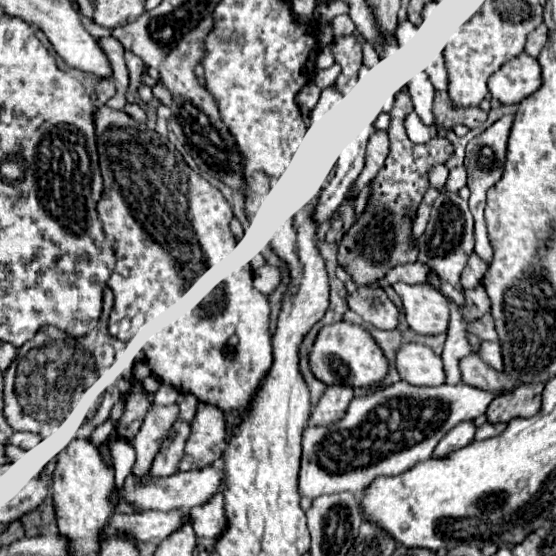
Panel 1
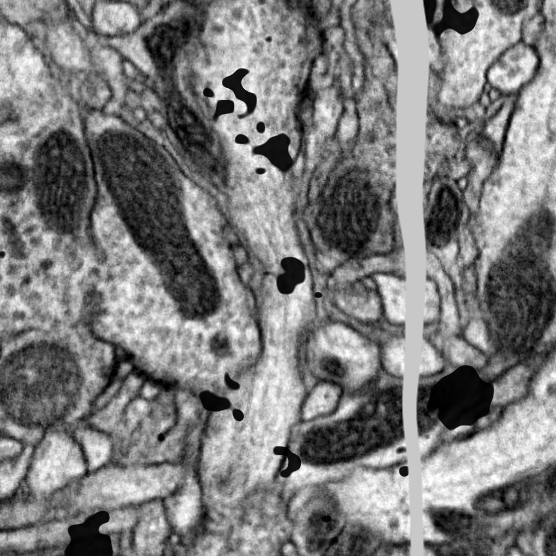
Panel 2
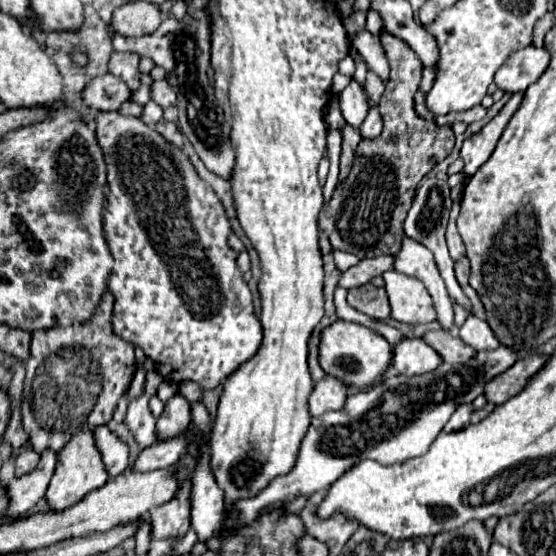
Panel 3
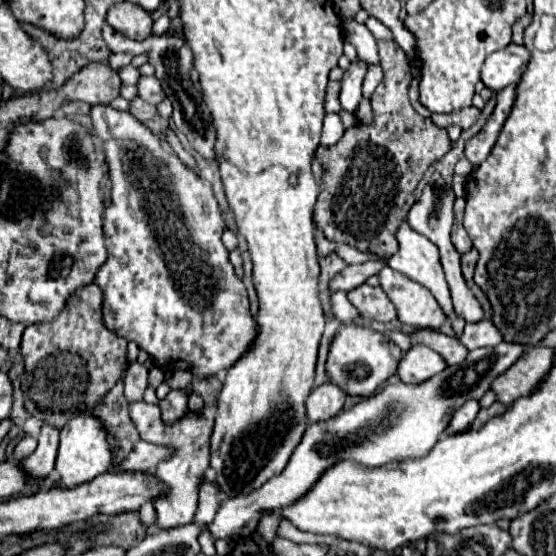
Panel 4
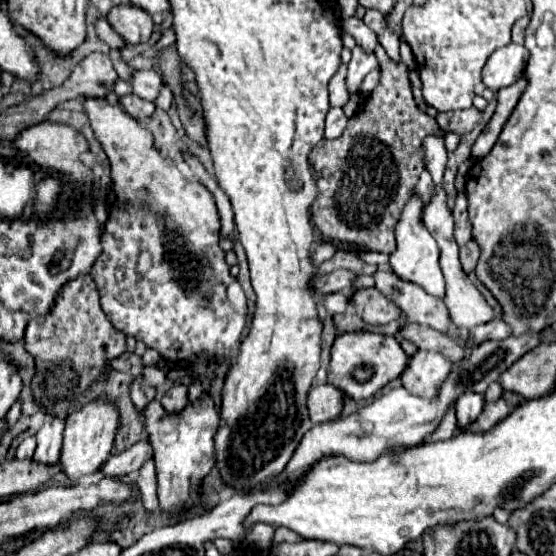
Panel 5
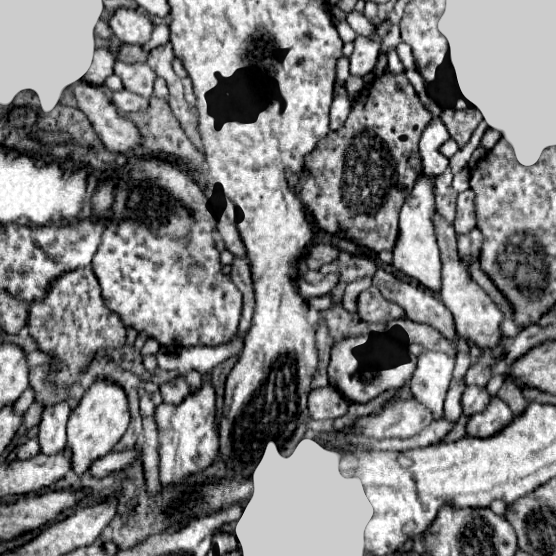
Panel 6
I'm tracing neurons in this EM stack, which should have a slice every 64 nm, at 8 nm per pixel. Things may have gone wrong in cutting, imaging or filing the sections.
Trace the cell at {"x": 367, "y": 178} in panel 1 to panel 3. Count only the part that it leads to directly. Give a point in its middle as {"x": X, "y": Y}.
{"x": 373, "y": 126}

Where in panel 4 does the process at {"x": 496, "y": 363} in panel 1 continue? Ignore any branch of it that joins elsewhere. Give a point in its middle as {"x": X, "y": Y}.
{"x": 484, "y": 334}

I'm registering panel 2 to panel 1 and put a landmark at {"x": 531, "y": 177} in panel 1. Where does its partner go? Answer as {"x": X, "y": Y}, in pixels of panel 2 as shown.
{"x": 528, "y": 170}

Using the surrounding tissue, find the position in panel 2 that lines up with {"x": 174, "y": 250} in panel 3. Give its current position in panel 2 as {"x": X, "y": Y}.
{"x": 163, "y": 247}

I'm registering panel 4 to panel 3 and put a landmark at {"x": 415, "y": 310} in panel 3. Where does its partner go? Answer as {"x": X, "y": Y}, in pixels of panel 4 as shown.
{"x": 417, "y": 312}

